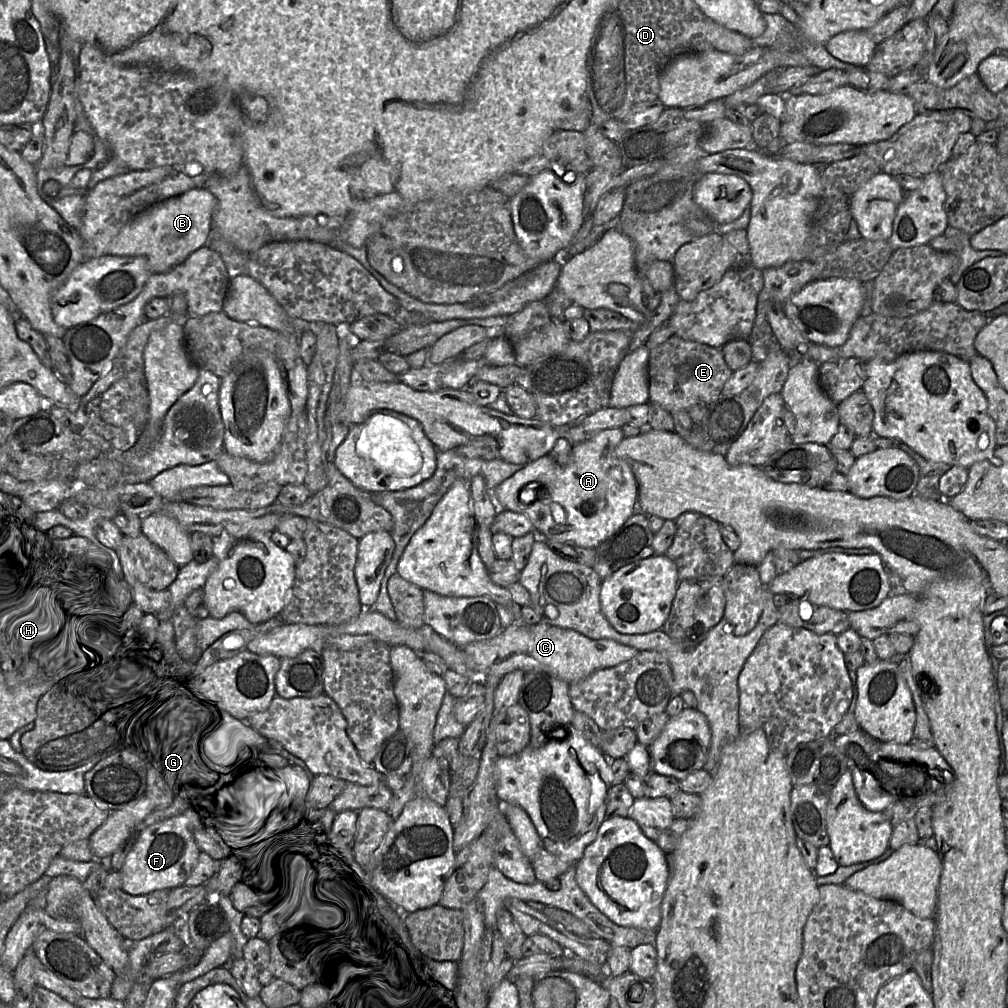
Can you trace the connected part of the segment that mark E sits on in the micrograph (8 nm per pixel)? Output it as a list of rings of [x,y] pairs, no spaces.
[[[673,335],[666,342],[649,350],[649,402],[669,413],[687,411],[693,405],[715,402],[733,371],[727,366],[720,348]]]

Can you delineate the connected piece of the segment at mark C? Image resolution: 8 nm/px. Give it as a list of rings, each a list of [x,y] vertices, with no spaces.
[[[544,621],[529,624],[514,622],[502,629],[495,637],[471,642],[460,647],[468,667],[482,676],[505,675],[521,670],[553,674],[569,684],[576,683],[592,673],[617,666],[634,658],[640,651],[611,639],[590,639],[572,630],[548,624]]]

